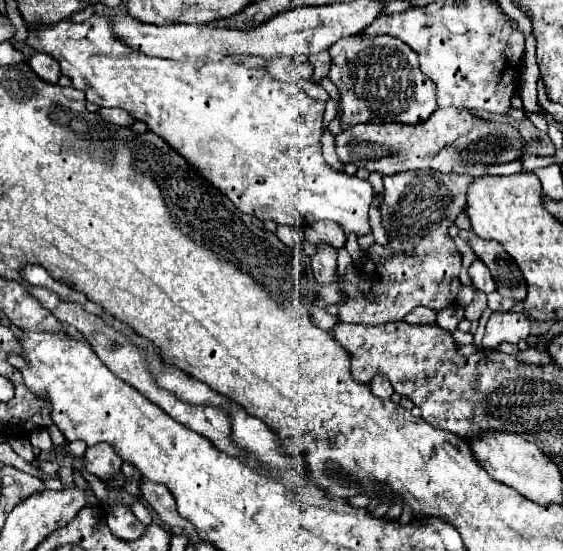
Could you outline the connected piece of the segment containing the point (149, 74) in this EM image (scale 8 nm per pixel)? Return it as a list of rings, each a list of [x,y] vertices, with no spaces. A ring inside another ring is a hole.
[[[95,17],[95,25],[75,25],[61,21],[51,27],[29,29],[27,45],[59,61],[61,73],[81,89],[87,101],[99,107],[121,107],[133,119],[143,121],[149,131],[173,147],[199,175],[227,195],[235,207],[261,221],[273,219],[277,225],[307,227],[319,219],[341,223],[345,233],[365,235],[369,227],[369,205],[373,187],[369,181],[333,171],[321,153],[325,103],[307,97],[301,85],[281,83],[265,69],[249,69],[231,59],[209,63],[183,63],[159,57],[145,57],[115,39],[107,17]]]

